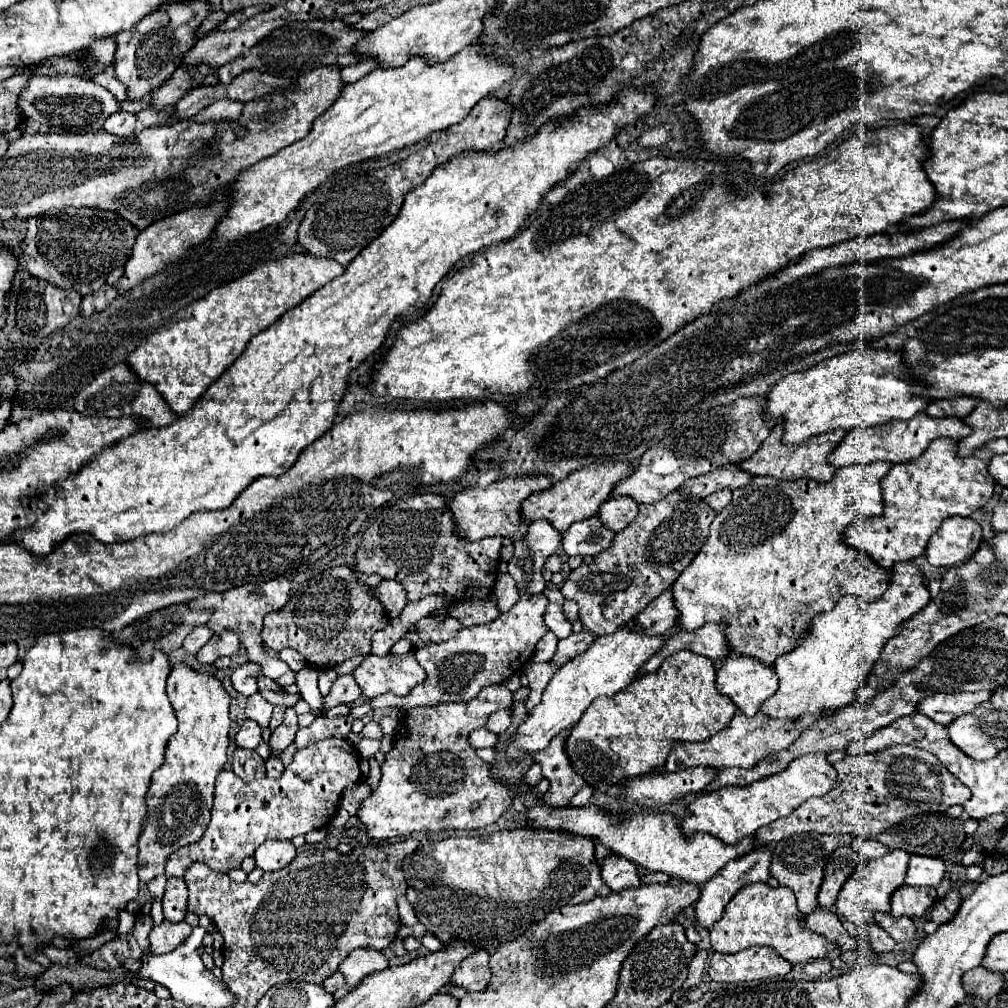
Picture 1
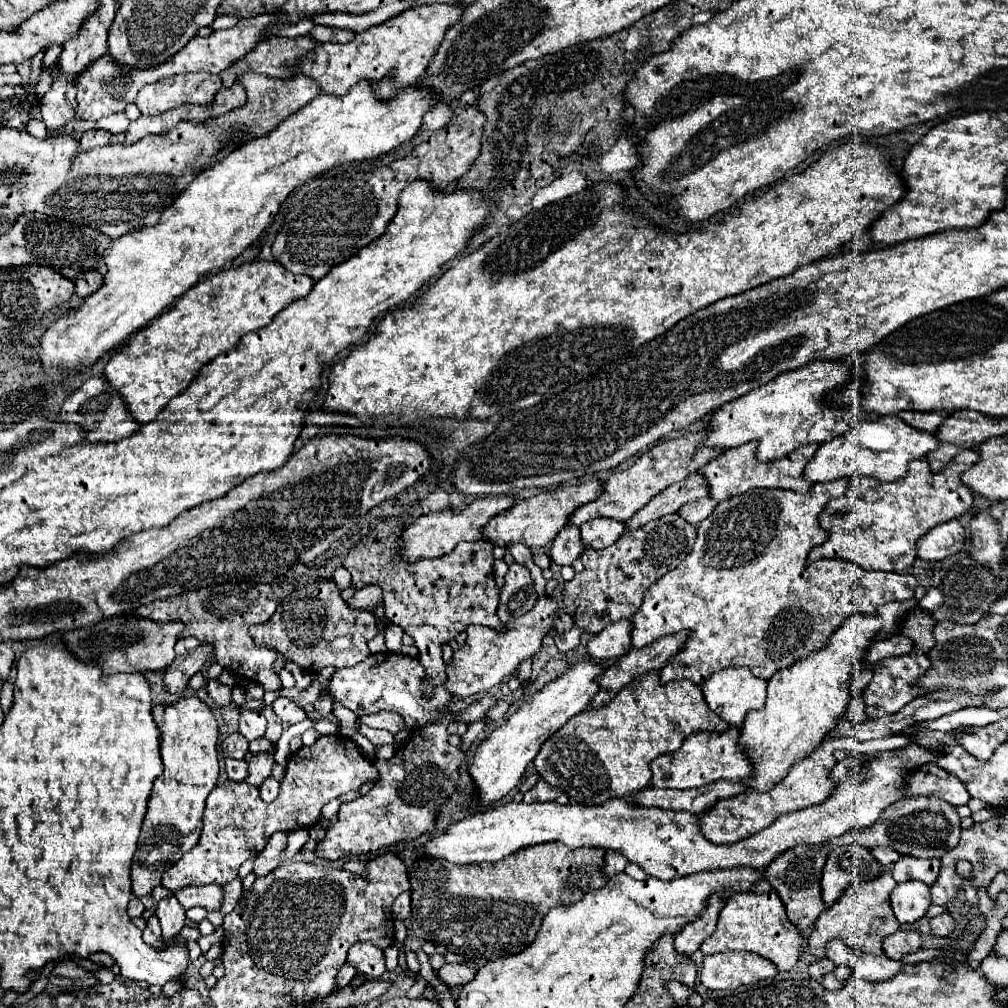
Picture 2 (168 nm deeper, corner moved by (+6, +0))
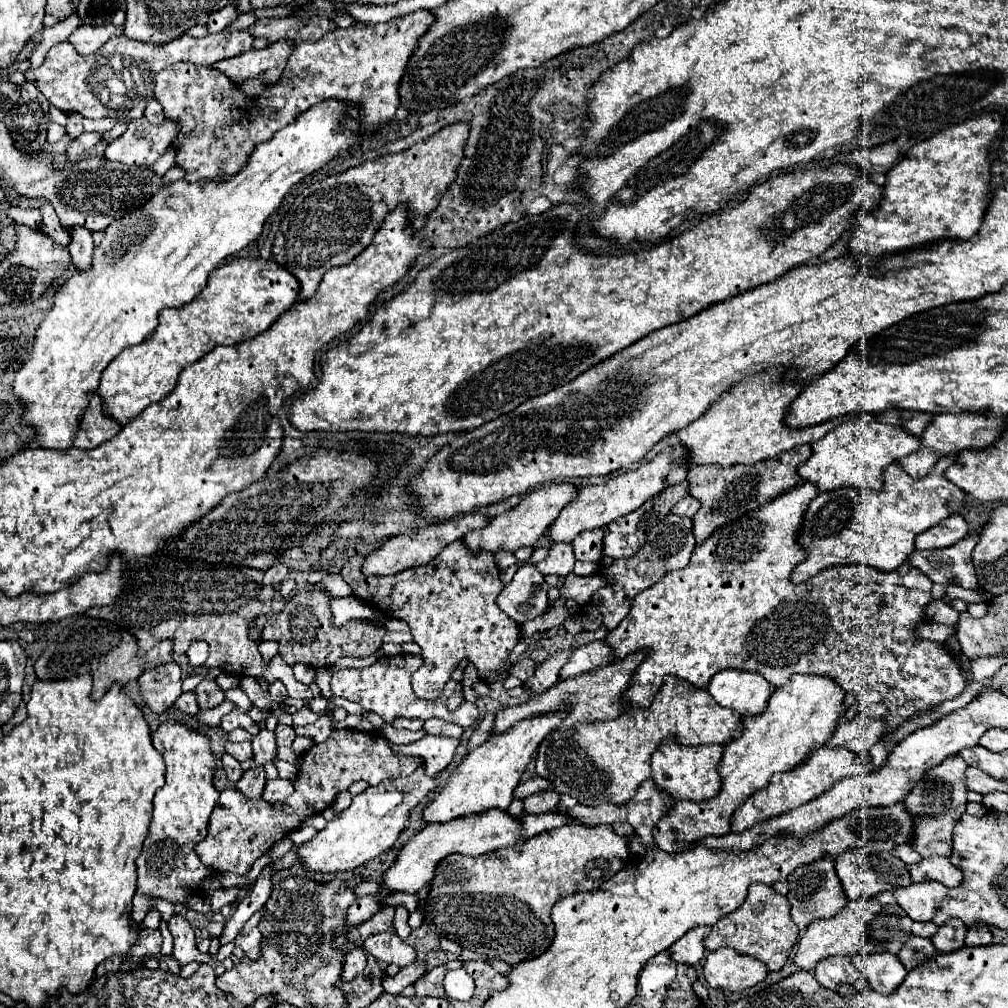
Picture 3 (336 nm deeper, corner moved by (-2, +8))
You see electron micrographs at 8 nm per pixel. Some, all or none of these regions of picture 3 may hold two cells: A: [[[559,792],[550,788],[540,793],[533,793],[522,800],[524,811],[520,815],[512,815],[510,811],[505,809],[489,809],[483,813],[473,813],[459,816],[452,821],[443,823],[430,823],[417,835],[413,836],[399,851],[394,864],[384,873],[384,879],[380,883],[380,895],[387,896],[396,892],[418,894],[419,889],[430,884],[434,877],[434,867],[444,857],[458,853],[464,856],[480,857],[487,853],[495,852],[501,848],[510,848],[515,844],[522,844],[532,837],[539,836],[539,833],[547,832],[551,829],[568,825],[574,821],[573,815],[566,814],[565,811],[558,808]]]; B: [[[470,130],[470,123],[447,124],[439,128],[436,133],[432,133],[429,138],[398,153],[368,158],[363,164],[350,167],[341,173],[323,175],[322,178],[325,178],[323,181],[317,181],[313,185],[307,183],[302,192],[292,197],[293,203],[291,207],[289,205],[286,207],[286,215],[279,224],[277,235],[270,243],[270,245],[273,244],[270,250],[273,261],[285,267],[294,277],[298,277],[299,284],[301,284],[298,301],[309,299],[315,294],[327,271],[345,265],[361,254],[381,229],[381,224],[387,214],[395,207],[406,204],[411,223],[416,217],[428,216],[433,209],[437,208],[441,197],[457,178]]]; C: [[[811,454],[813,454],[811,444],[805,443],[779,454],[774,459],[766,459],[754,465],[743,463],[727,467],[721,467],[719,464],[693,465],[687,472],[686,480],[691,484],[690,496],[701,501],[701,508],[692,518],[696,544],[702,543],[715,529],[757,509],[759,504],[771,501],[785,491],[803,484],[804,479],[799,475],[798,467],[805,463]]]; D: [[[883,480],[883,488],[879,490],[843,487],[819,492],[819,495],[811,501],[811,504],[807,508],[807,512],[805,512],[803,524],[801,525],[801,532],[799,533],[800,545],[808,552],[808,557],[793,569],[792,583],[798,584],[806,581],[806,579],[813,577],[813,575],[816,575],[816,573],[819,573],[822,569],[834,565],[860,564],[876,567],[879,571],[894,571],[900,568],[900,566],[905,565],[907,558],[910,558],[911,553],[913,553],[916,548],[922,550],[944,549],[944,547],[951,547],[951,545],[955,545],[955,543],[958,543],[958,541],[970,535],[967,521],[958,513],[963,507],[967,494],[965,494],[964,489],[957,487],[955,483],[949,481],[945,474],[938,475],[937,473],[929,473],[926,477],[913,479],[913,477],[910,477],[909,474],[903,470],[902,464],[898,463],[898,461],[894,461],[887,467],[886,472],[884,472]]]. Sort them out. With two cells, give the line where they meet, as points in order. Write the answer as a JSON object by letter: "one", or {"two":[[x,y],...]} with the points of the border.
{"A":{"two":[[557,808],[541,810],[538,813],[533,813],[527,809],[524,810]]},"B":"one","C":"one","D":{"two":[[957,513],[950,514],[937,524],[921,532],[914,539],[916,547]]}}

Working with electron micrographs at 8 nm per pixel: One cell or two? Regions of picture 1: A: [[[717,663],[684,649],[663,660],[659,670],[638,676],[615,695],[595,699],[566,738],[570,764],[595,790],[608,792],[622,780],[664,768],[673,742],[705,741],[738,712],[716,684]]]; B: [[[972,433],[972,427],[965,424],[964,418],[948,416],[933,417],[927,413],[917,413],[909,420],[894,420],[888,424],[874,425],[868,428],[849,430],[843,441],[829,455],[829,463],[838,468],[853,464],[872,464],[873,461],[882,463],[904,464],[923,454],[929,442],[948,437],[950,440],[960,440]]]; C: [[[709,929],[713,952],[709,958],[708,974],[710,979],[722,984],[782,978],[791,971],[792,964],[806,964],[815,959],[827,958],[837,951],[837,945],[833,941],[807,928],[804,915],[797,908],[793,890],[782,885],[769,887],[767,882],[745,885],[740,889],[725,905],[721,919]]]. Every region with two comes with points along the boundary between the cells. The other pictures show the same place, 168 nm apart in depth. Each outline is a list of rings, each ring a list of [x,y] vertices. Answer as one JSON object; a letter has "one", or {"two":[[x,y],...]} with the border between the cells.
{"A":"one","B":"one","C":{"two":[[713,952],[716,950],[721,953],[733,953],[752,945],[765,945],[792,963]]}}

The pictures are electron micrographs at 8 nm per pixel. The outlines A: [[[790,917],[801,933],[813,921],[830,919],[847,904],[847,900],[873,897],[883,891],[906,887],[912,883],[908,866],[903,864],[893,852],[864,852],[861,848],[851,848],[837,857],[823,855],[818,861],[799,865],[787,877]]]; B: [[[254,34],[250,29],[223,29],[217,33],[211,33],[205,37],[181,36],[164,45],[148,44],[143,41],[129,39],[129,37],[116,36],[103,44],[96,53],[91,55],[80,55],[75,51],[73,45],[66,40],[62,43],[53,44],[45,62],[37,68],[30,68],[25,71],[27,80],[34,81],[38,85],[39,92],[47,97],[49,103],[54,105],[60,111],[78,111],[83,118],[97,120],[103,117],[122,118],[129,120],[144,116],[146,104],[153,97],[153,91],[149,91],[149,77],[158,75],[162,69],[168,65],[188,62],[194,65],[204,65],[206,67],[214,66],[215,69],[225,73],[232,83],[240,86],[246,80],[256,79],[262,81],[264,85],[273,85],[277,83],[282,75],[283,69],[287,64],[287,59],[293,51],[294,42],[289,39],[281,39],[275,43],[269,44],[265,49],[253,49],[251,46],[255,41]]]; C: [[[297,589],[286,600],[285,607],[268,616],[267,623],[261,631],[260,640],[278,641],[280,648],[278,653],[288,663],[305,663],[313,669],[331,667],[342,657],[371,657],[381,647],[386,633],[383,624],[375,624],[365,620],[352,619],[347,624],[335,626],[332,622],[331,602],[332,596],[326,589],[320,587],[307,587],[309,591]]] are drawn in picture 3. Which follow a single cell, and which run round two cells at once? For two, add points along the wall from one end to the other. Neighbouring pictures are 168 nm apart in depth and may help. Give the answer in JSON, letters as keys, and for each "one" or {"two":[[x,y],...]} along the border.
{"A":{"two":[[834,857],[834,870],[848,899]]},"B":{"two":[[251,49],[235,56],[223,58],[213,65]]},"C":"one"}

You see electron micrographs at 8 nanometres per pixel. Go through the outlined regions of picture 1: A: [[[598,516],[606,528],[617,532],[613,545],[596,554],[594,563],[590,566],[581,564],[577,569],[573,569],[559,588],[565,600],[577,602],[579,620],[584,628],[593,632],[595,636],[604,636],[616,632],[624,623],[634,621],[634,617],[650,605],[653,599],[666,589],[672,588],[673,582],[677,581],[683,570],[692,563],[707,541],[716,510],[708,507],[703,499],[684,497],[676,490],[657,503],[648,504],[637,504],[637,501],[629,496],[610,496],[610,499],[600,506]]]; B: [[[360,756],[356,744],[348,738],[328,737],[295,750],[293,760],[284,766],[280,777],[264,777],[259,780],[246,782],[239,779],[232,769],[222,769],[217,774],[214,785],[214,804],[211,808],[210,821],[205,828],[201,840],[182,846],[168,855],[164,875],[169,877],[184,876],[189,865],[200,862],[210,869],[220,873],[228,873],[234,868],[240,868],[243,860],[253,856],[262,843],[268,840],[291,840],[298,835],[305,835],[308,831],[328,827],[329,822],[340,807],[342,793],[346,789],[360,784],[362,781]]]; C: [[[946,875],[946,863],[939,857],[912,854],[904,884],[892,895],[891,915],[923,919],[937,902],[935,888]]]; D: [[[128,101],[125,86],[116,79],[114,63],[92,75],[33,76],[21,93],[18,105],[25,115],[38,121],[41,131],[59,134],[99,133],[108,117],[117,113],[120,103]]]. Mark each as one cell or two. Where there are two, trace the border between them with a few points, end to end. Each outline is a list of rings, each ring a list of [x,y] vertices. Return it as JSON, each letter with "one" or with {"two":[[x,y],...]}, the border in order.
{"A":{"two":[[639,504],[634,519],[617,532]]},"B":"one","C":{"two":[[904,884],[926,885],[934,888]]},"D":{"two":[[88,77],[104,86],[120,102]]}}

